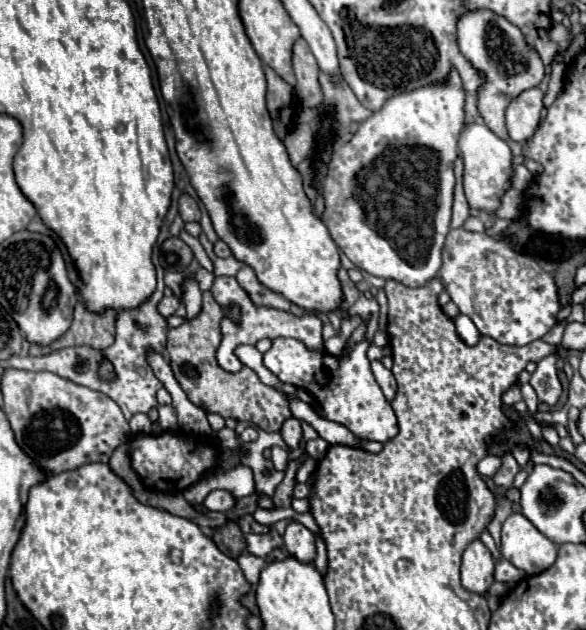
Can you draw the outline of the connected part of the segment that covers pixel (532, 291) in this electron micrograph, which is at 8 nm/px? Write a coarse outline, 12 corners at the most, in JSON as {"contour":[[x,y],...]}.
{"contour":[[452,229],[440,277],[482,335],[556,325],[552,273],[500,237]]}

